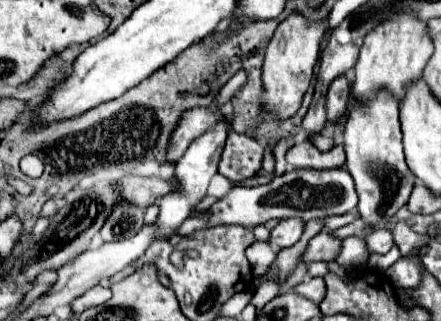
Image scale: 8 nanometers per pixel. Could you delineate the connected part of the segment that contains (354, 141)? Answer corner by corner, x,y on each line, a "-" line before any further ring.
375,91
367,99
367,107
351,107
351,119
343,131
345,141
345,169
355,181
359,195
359,215
371,227
383,227
407,203
415,185
415,175
405,163
401,129
399,129
399,101
391,91

